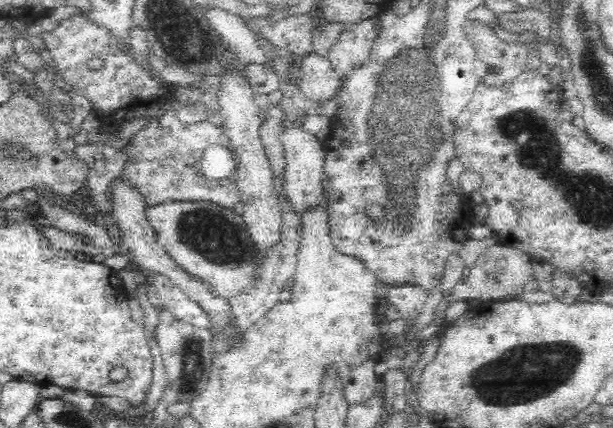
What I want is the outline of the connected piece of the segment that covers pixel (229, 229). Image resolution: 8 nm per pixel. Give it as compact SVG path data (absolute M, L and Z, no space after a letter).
M170 201L148 208L146 211L151 226L156 233L157 242L166 250L174 263L190 275L195 282L207 287L212 296L229 301L246 293L259 275L262 249L249 232L248 224L240 207L224 207L208 201Z

